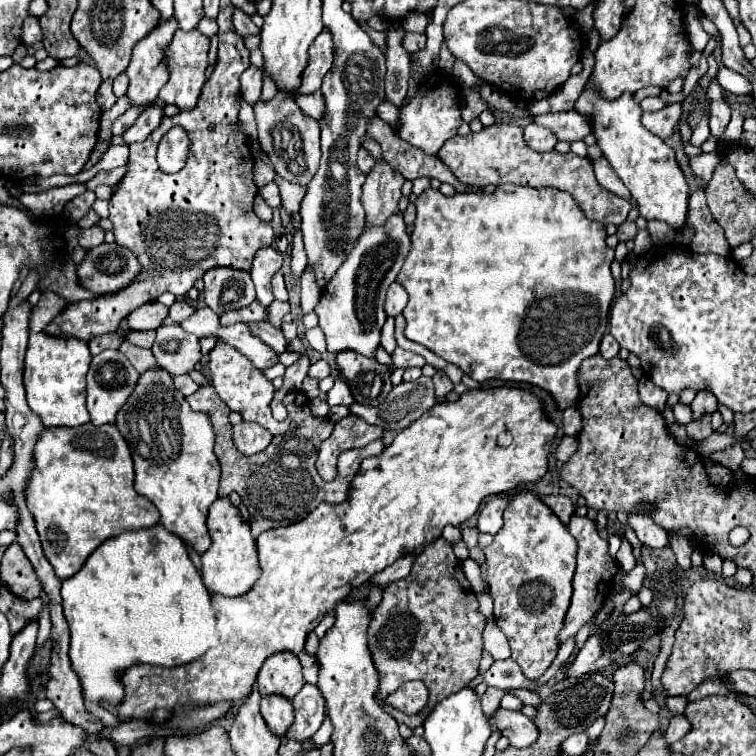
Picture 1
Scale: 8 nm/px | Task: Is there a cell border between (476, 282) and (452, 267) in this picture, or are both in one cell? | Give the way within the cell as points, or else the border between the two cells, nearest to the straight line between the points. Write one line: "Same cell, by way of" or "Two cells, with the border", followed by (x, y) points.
Same cell, by way of (455, 271)

